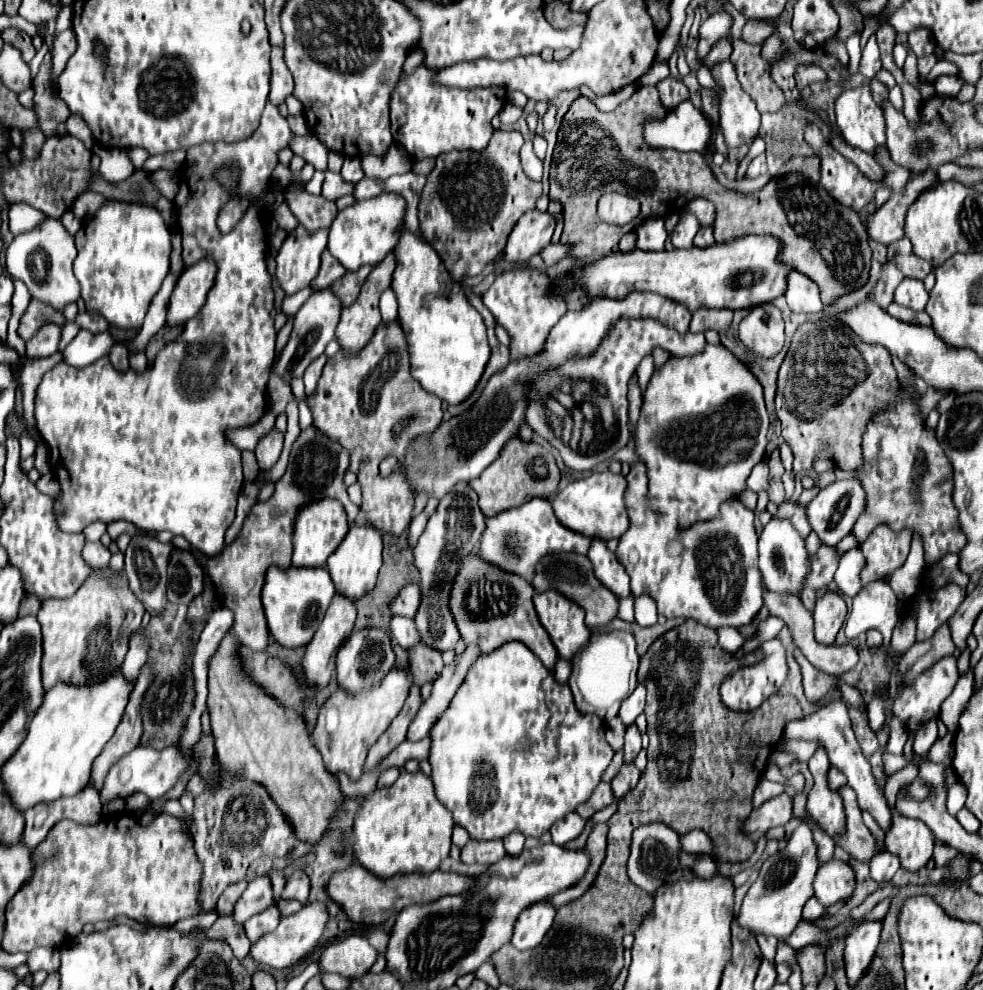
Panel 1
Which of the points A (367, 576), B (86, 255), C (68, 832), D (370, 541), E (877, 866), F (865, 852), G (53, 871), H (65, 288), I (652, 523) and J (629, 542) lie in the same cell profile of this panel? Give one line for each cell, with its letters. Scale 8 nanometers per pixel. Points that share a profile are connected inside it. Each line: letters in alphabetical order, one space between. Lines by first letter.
A D
B
C G
E
F
H
I J

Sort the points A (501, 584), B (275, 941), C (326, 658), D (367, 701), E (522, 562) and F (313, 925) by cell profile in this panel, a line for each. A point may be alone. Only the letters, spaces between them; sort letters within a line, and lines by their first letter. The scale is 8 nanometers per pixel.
A
B F
C
D
E

